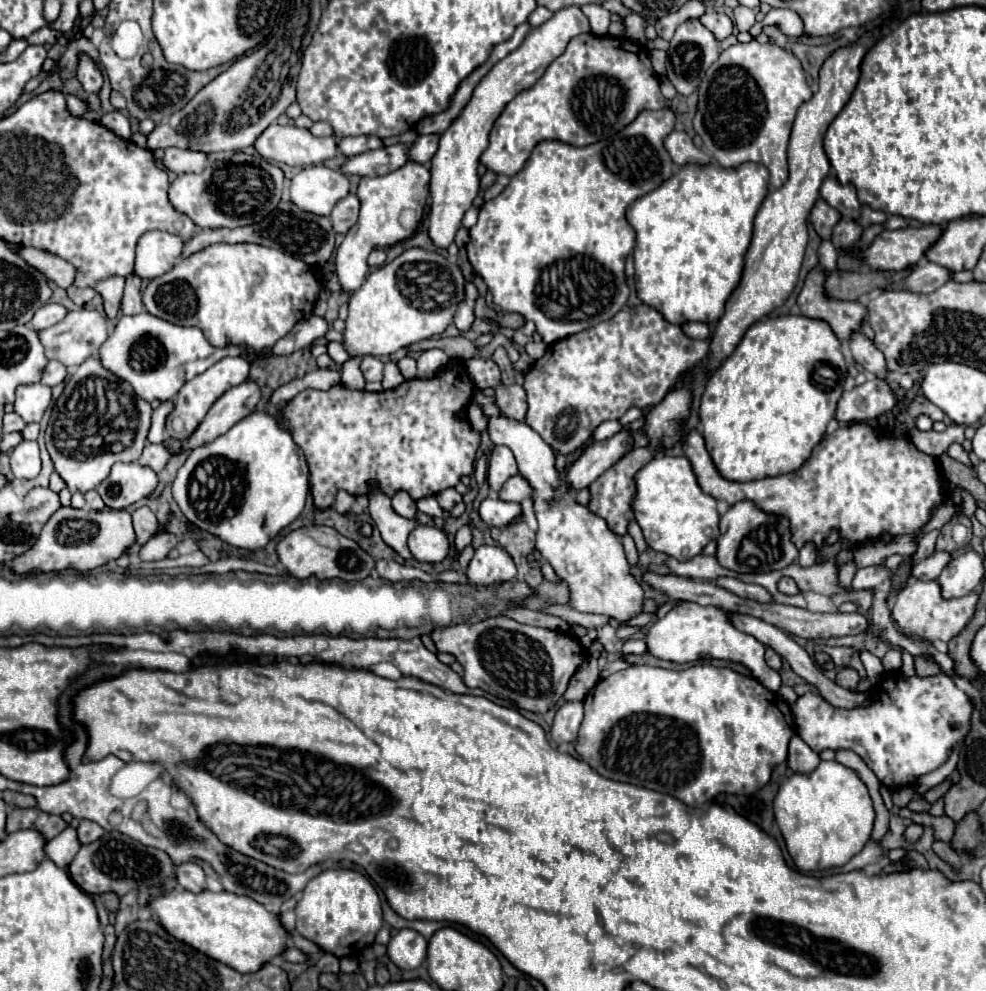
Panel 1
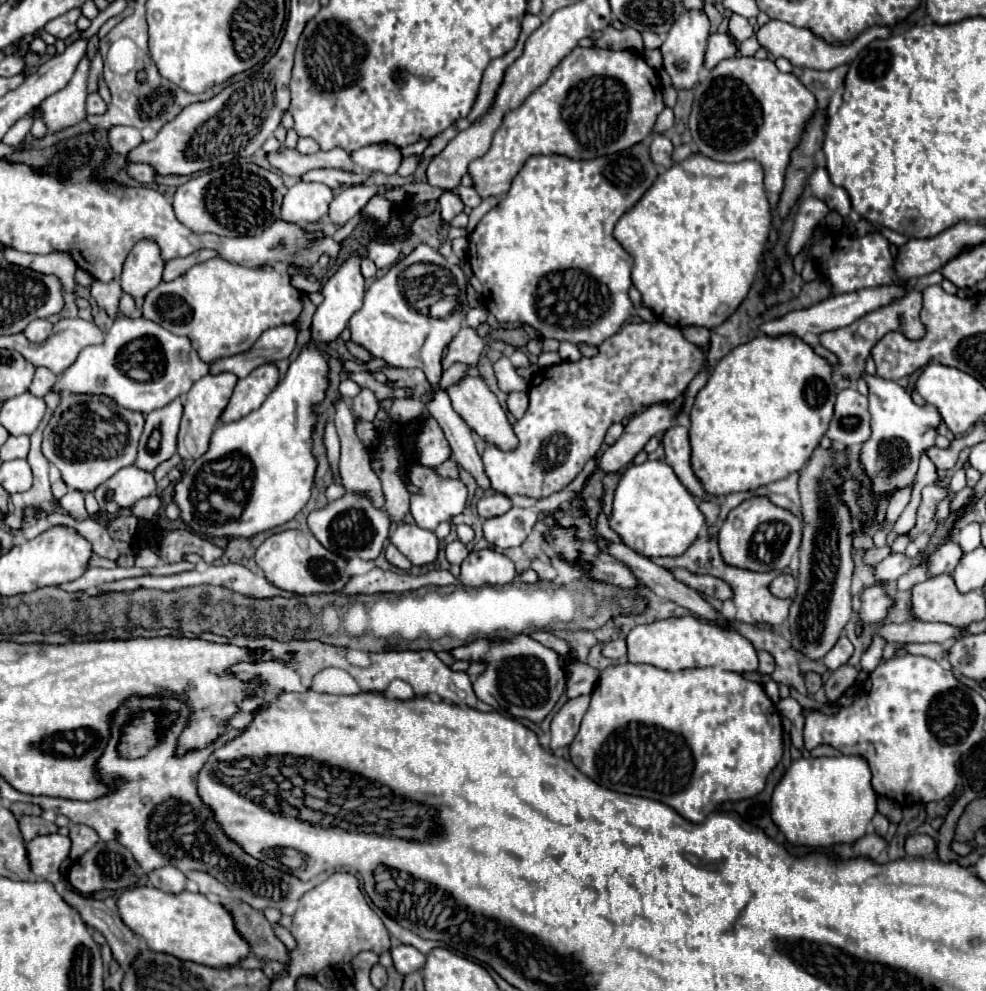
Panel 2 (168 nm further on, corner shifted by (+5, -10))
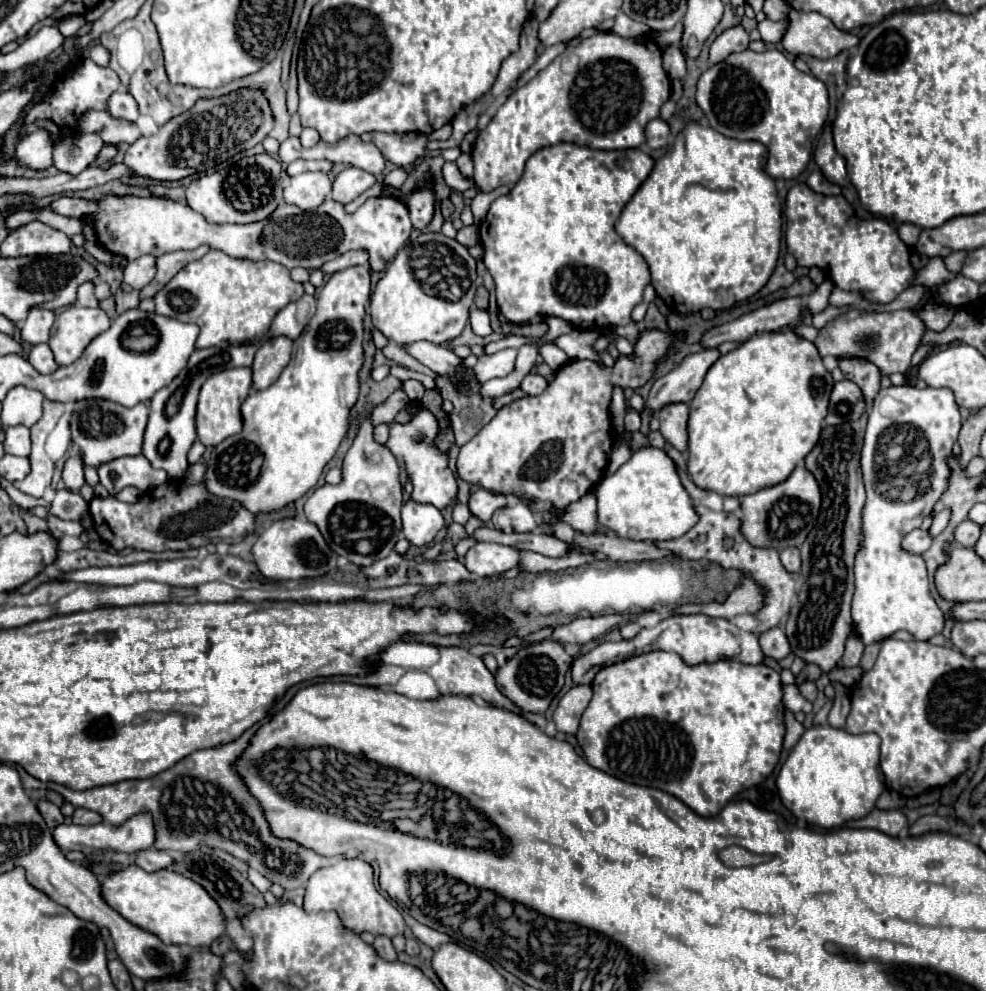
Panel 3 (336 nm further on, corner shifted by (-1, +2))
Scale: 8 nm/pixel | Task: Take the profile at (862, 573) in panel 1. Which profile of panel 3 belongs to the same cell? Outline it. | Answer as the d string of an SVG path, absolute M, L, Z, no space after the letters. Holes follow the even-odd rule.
M912 530L910 534L904 536L902 540L902 548L906 548L906 552L910 554L924 554L932 544L932 538L928 536L928 530Z

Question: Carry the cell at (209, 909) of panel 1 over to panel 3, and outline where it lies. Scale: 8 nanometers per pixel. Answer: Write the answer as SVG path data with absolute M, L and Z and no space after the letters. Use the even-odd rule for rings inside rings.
M128 866L102 884L102 896L128 922L156 934L164 944L208 948L224 936L224 916L218 904L210 900L210 894L200 884L178 876L174 870L150 874L138 866Z

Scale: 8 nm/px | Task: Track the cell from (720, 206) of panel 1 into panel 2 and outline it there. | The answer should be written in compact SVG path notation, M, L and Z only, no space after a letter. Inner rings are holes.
M700 152L692 154L690 158L672 164L672 168L668 168L664 174L660 174L656 178L656 182L650 186L650 190L636 202L634 208L630 208L616 224L614 228L614 238L622 244L622 248L630 254L632 258L632 282L634 286L642 292L642 302L644 306L648 306L650 310L654 310L656 318L670 324L670 326L706 326L706 328L714 328L720 326L738 306L740 302L748 296L754 278L760 270L760 262L766 250L766 242L770 238L770 230L772 230L772 208L768 204L766 192L764 192L764 176L762 176L762 166L756 160L742 160L742 162L734 162L734 164L726 164L726 162L716 162Z

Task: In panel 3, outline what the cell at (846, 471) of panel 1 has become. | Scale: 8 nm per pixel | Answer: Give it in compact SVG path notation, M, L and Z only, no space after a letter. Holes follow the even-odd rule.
M670 404L658 412L660 434L680 452L688 450L688 416L688 404Z

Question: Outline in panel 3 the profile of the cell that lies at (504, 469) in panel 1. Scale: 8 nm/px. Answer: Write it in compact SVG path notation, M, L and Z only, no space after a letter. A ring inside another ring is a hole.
M646 328L640 332L634 344L634 358L620 354L614 360L614 366L604 366L594 360L570 360L558 372L554 382L540 396L526 396L514 400L508 406L502 406L498 414L486 424L468 444L460 448L458 454L458 478L473 485L482 486L490 492L516 494L524 500L534 500L530 508L540 512L548 522L556 524L556 516L550 514L550 508L564 508L566 504L578 500L582 494L592 490L602 478L612 450L612 430L610 430L610 402L614 388L632 388L638 390L644 386L656 372L658 364L668 356L676 340L684 340L686 332L662 332L658 328Z

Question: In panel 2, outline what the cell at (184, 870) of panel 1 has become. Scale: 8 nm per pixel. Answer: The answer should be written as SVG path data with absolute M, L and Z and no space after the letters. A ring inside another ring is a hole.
M164 866L164 868L156 868L148 874L148 882L154 886L154 888L160 888L164 892L170 892L170 894L180 894L186 886L186 876L174 868L174 866Z

